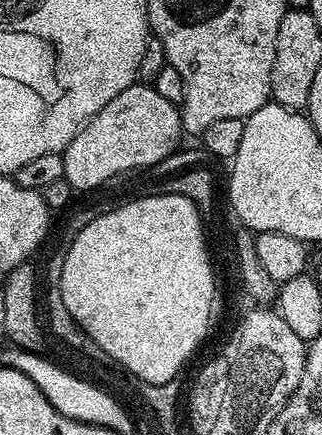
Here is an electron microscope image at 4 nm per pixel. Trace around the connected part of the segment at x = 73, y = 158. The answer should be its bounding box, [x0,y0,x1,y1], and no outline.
[64,84,182,191]

